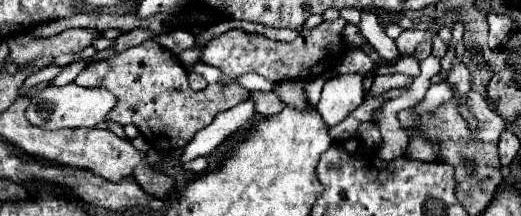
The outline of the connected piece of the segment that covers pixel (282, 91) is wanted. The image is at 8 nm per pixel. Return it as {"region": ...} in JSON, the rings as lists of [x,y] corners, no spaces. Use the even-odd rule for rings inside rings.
{"region":[[[288,79],[288,81],[280,81],[276,83],[276,87],[272,89],[284,103],[290,103],[294,107],[304,107],[304,83],[300,79]]]}

